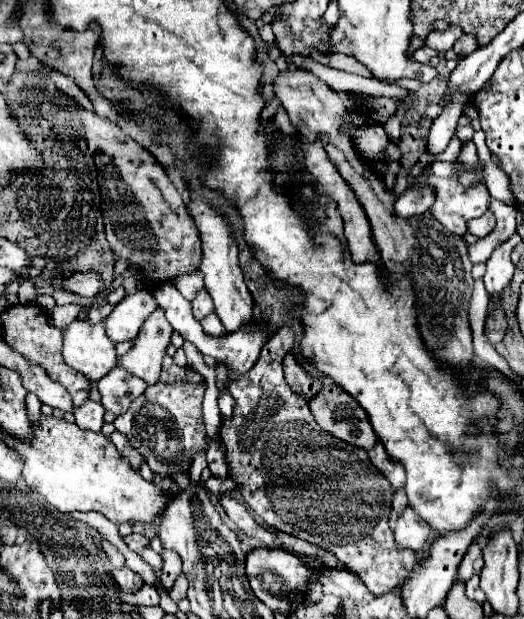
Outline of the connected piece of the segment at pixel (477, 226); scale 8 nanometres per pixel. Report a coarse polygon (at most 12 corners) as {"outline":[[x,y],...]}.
{"outline":[[489,210],[481,218],[469,220],[467,228],[477,238],[495,228],[495,216]]}

